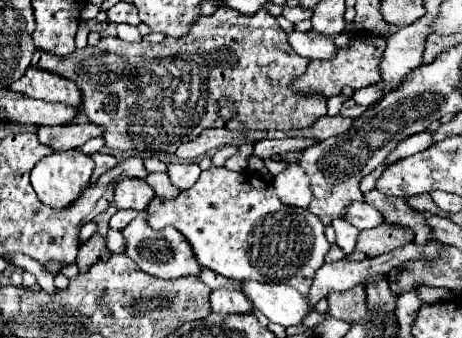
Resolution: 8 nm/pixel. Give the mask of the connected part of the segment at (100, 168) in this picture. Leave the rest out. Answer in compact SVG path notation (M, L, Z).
M93 153L91 157L93 157L93 161L95 161L95 171L93 171L91 181L95 181L95 177L99 177L99 175L105 173L105 171L109 171L109 169L117 163L117 159L115 159L113 155L107 155L107 153Z

